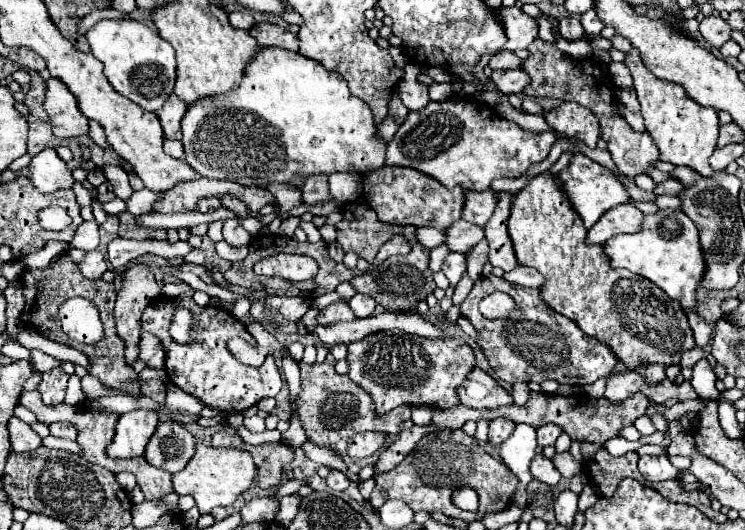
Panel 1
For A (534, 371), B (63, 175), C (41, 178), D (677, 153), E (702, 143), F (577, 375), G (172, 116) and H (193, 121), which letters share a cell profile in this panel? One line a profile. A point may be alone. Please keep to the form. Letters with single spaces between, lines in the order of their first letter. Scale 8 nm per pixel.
A F
B C
D E
G
H

